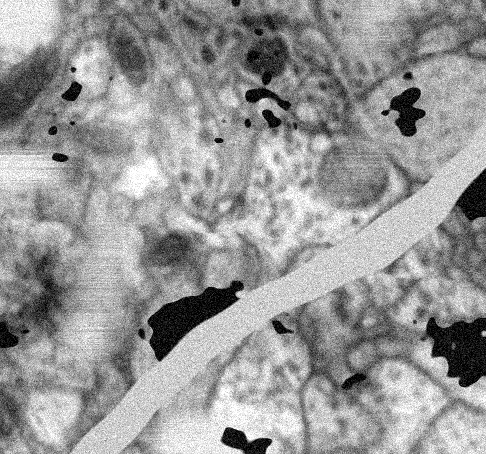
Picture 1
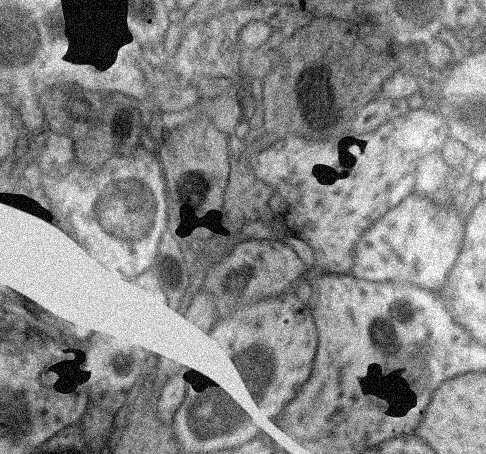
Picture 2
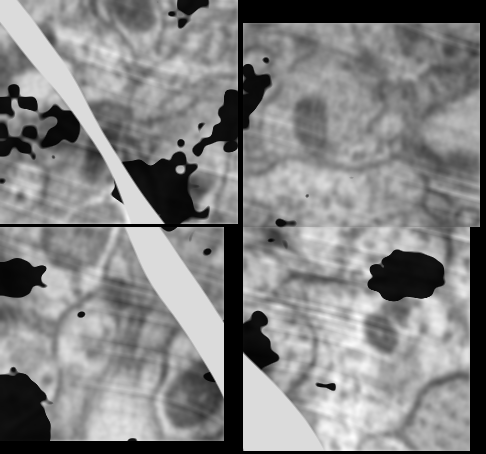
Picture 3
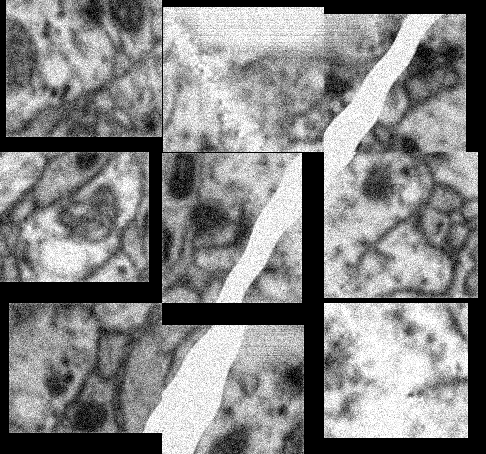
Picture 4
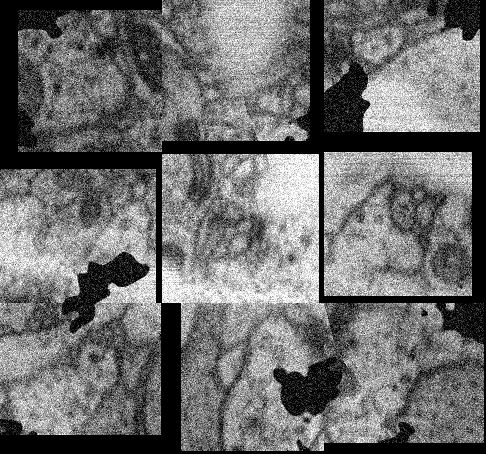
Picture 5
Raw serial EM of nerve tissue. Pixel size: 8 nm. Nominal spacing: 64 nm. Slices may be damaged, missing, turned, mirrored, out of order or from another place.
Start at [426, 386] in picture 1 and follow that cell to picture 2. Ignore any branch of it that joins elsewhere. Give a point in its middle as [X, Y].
[326, 432]

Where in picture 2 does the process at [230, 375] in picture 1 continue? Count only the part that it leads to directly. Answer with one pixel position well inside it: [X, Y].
[250, 368]

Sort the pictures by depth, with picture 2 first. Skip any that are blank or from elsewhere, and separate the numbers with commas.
2, 3, 4, 5, 1

